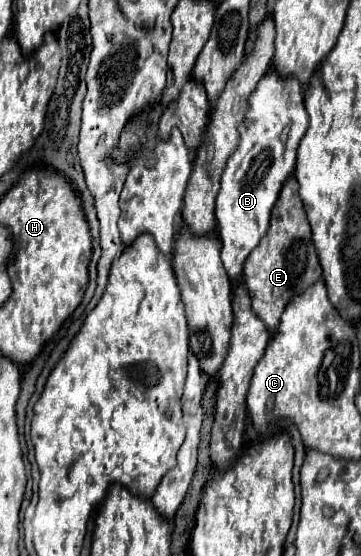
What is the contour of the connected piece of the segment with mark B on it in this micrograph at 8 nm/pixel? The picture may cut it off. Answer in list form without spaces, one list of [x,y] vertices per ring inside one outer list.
[[[269,69],[251,91],[245,117],[239,125],[239,145],[227,159],[221,175],[221,189],[215,201],[217,231],[223,243],[221,261],[231,279],[239,279],[247,255],[259,245],[269,227],[271,209],[283,187],[283,181],[295,169],[297,145],[307,133],[309,117],[303,107],[303,85],[293,75],[285,79]]]

